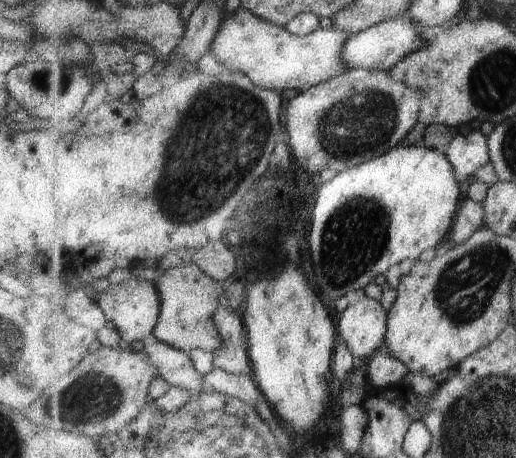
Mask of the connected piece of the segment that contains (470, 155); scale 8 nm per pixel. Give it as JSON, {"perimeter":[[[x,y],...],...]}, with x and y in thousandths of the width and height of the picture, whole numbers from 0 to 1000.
{"perimeter":[[[915,282],[905,295],[886,290],[870,314],[862,338],[878,358],[884,378],[895,386],[913,386],[950,352],[946,299],[932,284]]]}

